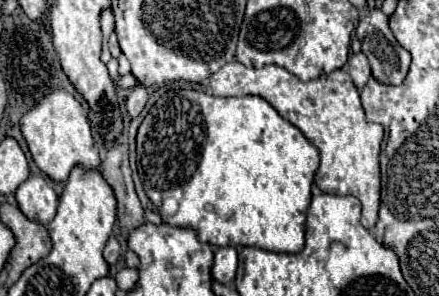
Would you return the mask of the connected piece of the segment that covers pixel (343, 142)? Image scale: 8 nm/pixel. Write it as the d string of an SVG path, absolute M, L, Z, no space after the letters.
M230 61L210 77L210 89L216 97L258 95L266 99L280 113L280 117L296 125L304 137L320 151L320 167L314 177L318 189L330 195L358 197L362 203L360 223L366 229L372 229L376 225L380 205L378 155L384 129L378 123L366 121L360 93L344 69L304 83L278 65L264 65L256 69L244 67L238 61Z

